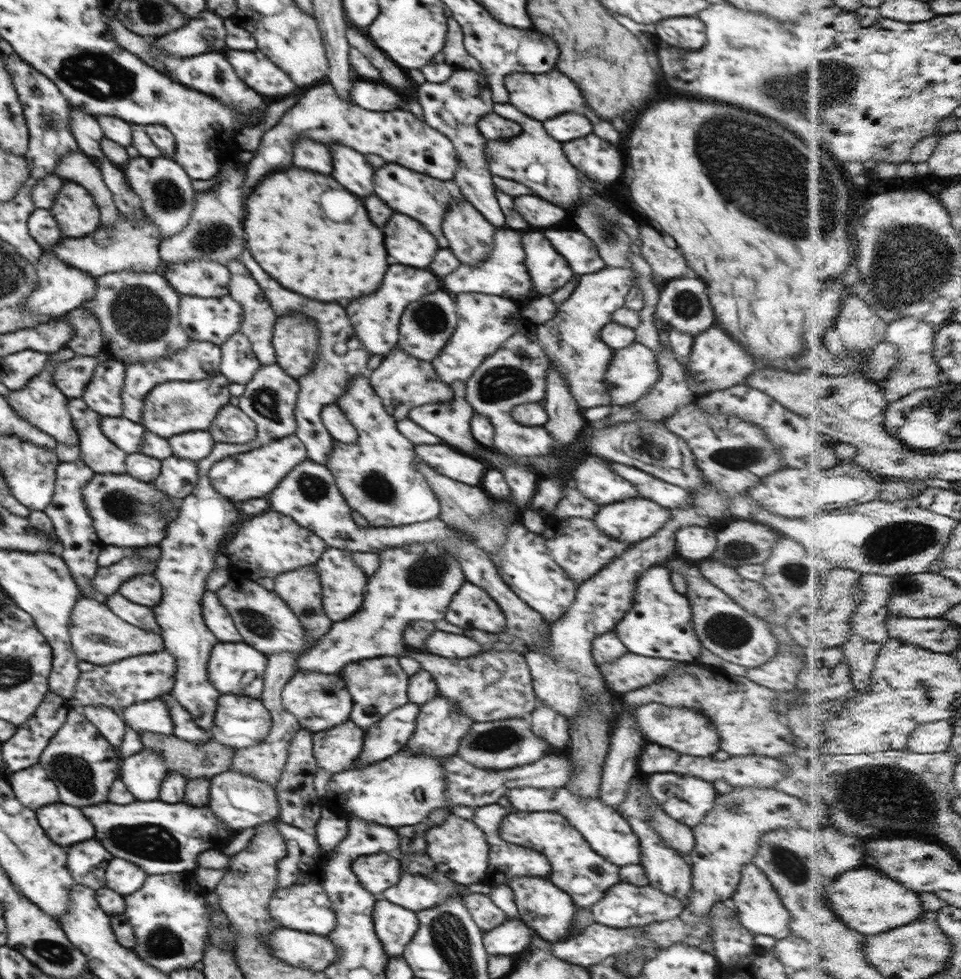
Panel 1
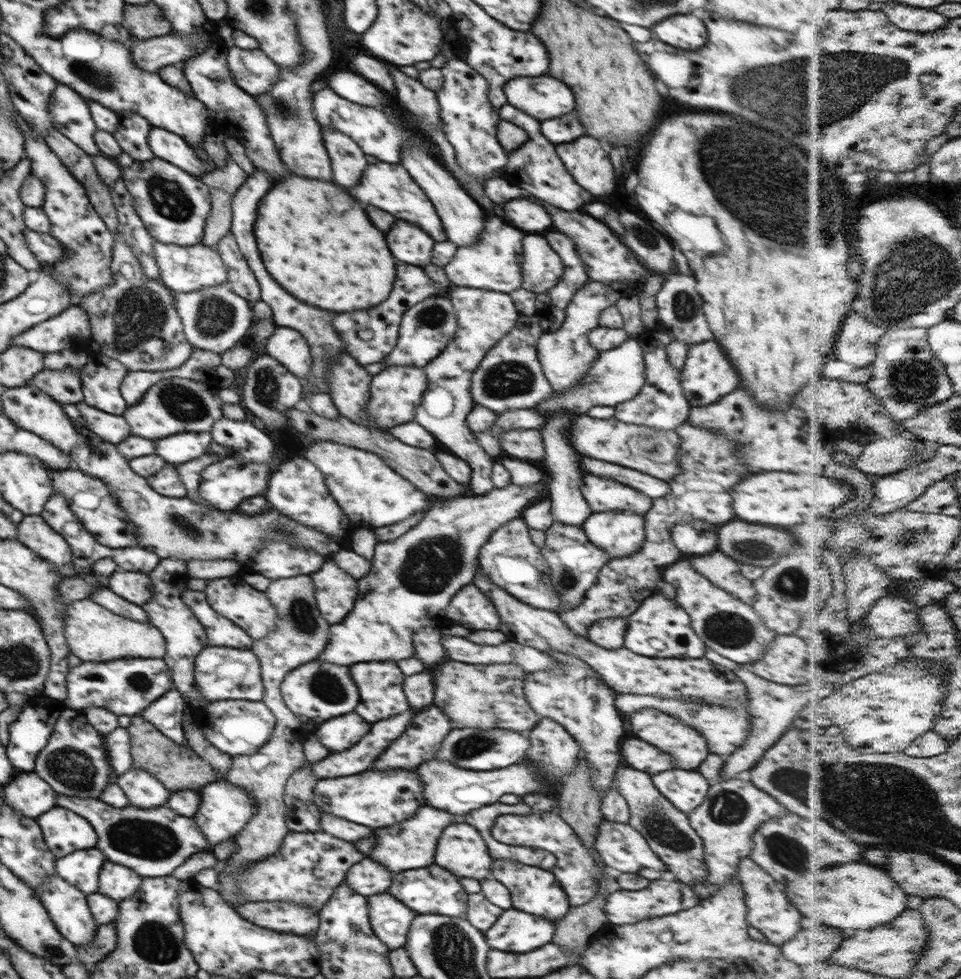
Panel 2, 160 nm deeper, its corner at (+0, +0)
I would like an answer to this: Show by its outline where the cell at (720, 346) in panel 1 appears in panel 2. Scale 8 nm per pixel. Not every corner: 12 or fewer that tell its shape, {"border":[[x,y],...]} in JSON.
{"border":[[714,338],[680,370],[689,404],[708,406],[741,380]]}

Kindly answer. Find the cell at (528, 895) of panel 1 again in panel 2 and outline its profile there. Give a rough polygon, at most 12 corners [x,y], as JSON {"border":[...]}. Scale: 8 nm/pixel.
{"border":[[493,859],[513,907],[558,922],[570,910],[552,871]]}

